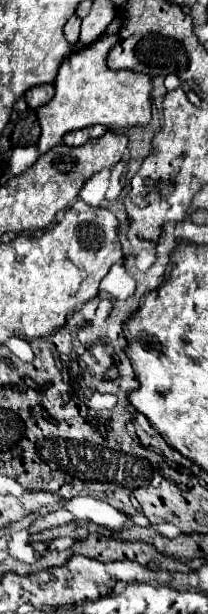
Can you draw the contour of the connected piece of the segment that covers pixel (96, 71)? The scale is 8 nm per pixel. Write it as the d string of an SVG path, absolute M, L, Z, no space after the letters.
M117 32L103 34L93 44L67 54L67 58L63 60L55 78L55 94L51 102L37 108L37 118L41 124L37 150L41 154L61 144L63 136L69 130L79 130L79 128L87 128L95 124L103 124L107 128L149 124L153 76L137 74L129 70L111 70L107 66L107 54L117 42L117 38L119 38Z

